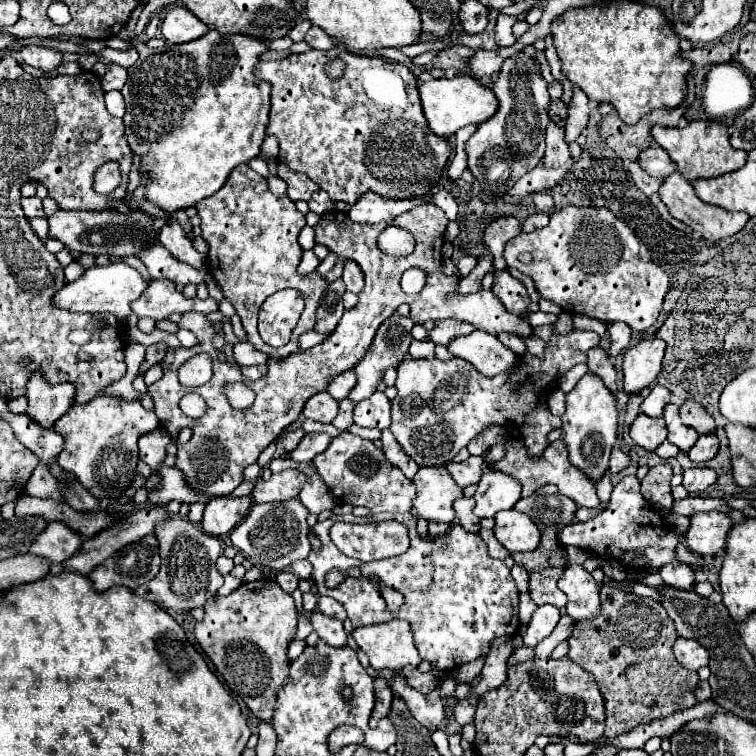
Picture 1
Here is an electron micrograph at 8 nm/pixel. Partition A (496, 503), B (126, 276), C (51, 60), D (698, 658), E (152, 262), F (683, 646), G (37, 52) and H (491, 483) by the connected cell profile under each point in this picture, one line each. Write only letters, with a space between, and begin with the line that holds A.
A H
B
C G
D F
E

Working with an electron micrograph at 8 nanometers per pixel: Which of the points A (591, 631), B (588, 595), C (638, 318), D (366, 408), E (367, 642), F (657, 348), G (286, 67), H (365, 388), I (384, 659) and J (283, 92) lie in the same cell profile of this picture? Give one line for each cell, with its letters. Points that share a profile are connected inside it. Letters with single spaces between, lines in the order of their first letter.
A
B
C
D
E I
F
G J
H

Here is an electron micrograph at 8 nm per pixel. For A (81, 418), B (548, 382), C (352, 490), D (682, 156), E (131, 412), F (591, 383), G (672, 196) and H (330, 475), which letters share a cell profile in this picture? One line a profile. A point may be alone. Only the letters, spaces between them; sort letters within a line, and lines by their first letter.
A E
B
C H
D
F
G

